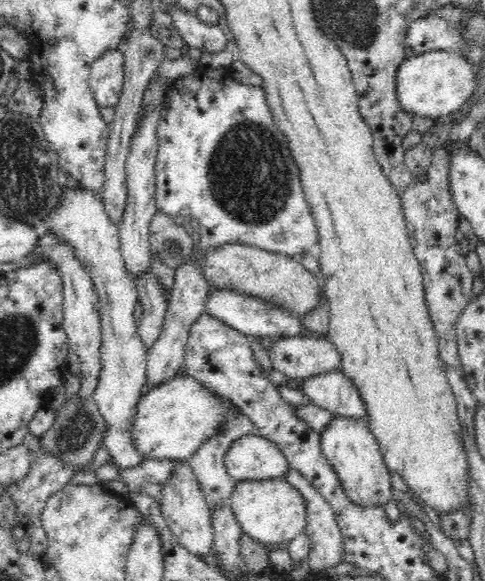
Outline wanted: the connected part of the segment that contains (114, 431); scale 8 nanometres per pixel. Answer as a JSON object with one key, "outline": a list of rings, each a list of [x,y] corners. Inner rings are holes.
{"outline":[[[63,185],[58,205],[44,225],[46,231],[60,236],[60,240],[64,240],[74,250],[74,256],[82,262],[98,294],[102,373],[92,400],[98,406],[102,418],[108,423],[104,447],[120,468],[129,468],[141,464],[145,458],[144,454],[136,450],[134,440],[130,436],[132,419],[136,417],[138,401],[142,397],[142,387],[147,383],[147,349],[138,335],[138,321],[134,318],[139,295],[134,278],[126,270],[126,262],[122,257],[119,226],[106,213],[103,195],[81,186],[78,190],[68,190]]]}

